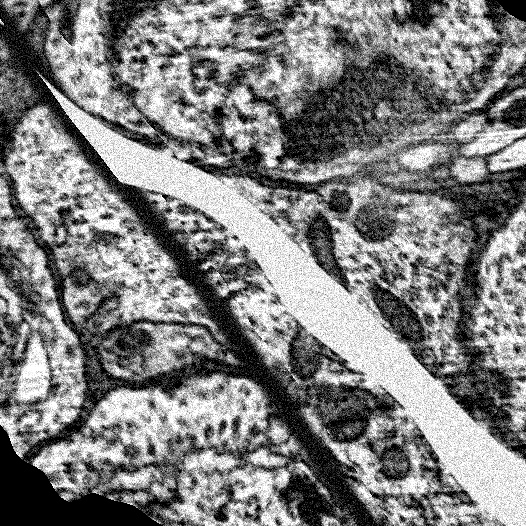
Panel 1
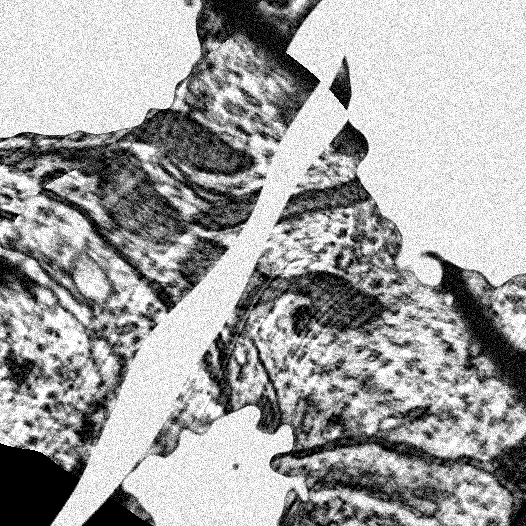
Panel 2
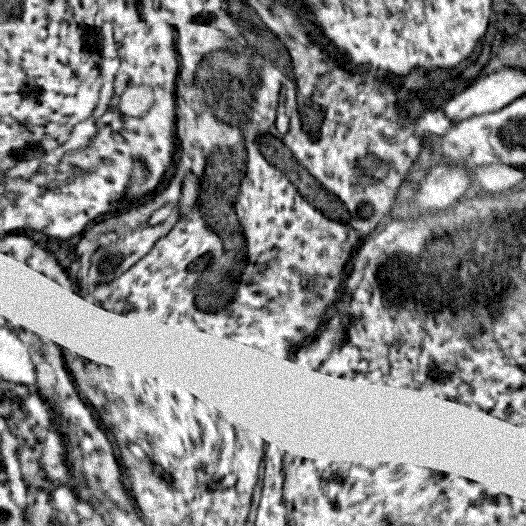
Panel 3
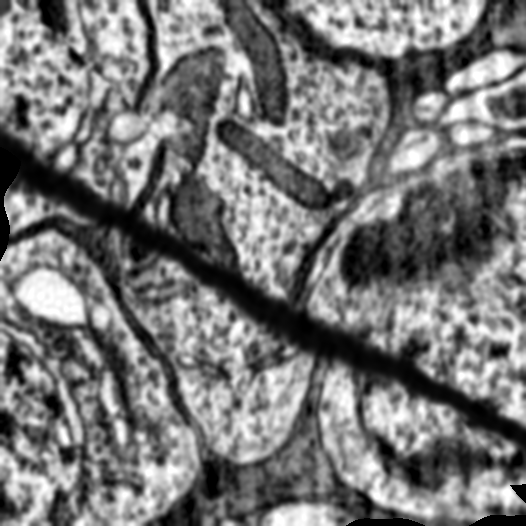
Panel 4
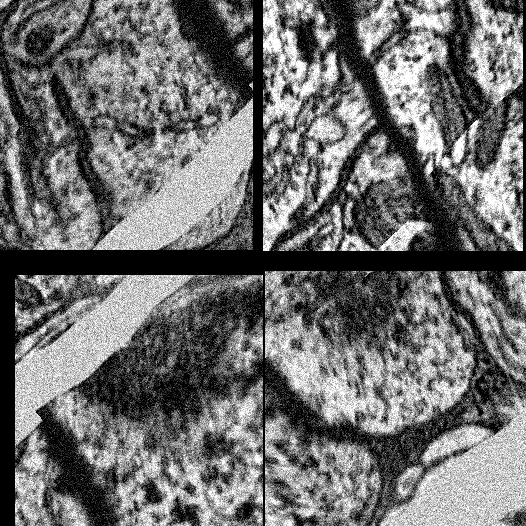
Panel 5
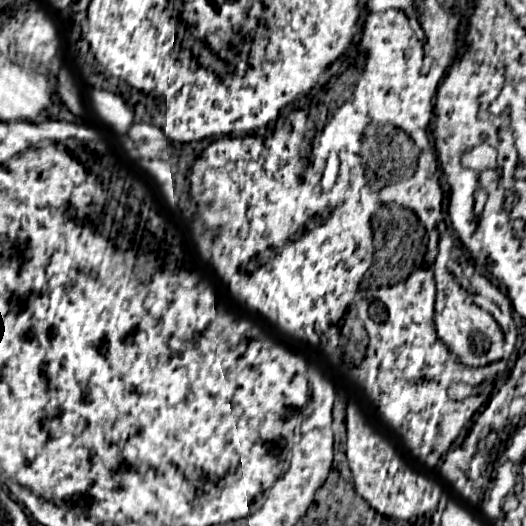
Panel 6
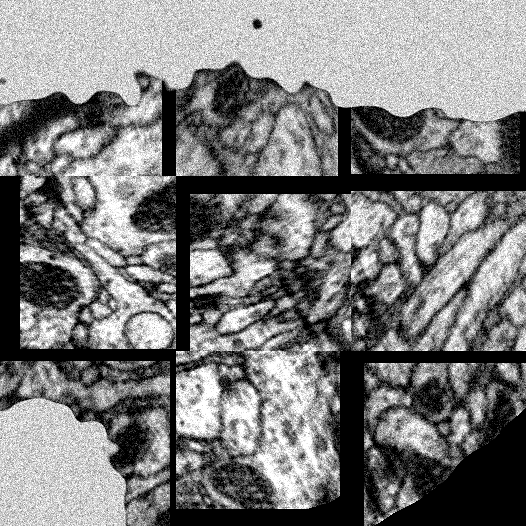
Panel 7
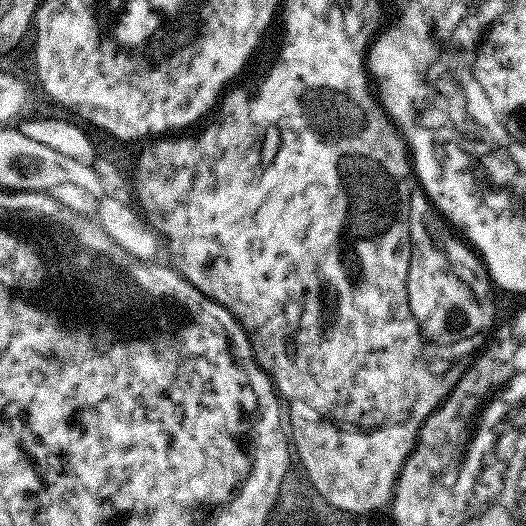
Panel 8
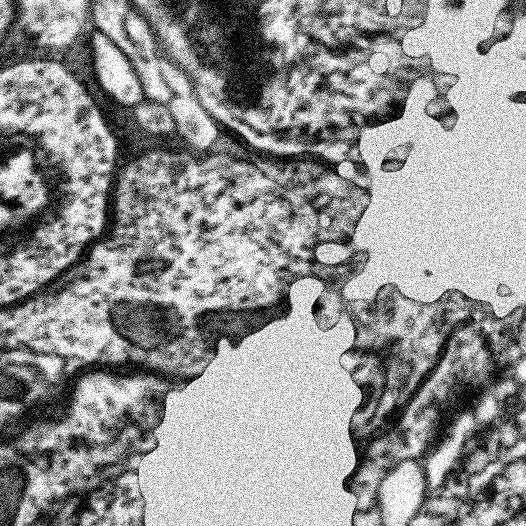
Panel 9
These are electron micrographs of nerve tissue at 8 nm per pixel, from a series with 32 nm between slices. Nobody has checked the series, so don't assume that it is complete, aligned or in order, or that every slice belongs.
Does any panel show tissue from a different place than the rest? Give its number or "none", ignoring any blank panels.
7

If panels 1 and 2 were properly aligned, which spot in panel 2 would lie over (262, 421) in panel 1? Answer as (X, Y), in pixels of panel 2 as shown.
(115, 300)

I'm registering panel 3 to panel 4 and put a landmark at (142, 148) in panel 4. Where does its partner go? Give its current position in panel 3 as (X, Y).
(154, 122)

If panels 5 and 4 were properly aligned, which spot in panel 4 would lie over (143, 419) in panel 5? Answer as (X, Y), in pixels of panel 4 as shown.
(435, 276)

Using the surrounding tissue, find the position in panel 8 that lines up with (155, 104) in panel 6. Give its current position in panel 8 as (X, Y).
(106, 138)

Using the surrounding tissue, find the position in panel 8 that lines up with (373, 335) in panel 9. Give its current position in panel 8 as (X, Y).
(397, 342)

